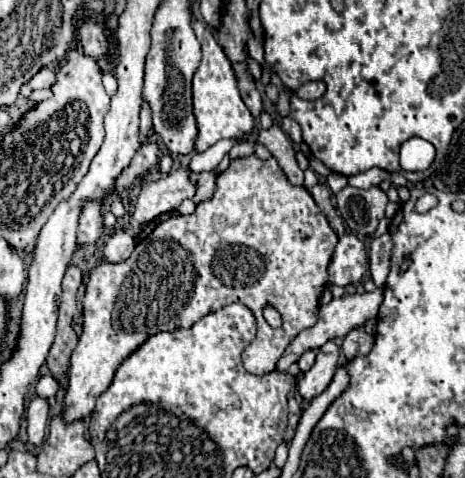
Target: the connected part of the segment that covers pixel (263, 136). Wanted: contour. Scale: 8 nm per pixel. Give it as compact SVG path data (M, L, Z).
M272 125L270 129L264 129L258 133L258 141L264 147L268 147L272 157L276 157L276 161L282 167L282 171L286 173L288 181L296 187L304 187L304 171L296 163L294 143L290 141L290 137L278 125Z

